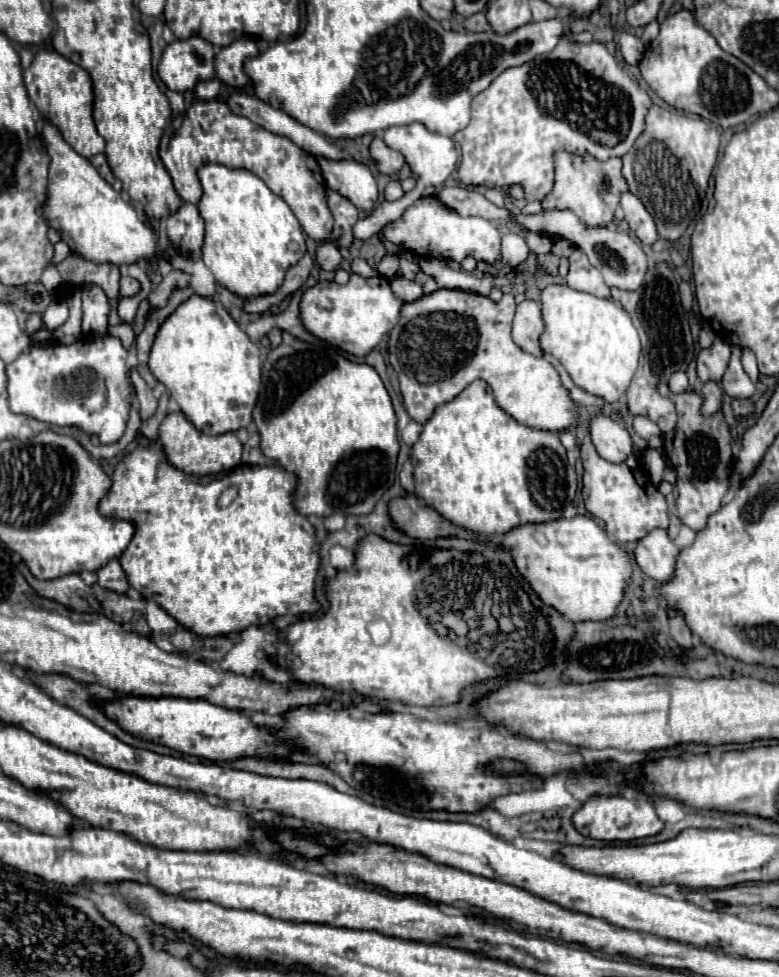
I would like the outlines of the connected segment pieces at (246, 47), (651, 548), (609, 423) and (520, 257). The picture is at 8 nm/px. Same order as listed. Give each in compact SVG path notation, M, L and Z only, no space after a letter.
M241 37L237 41L233 41L231 45L223 47L217 55L215 55L215 71L217 71L217 79L227 83L229 87L245 87L251 85L249 75L243 69L245 59L249 57L257 57L259 49L255 45L255 39L251 37Z
M655 529L643 537L635 549L635 561L645 575L659 583L667 583L675 575L675 561L679 547L667 535L665 529Z
M597 415L591 419L591 439L597 453L611 463L623 463L623 459L633 453L629 431L607 415Z
M507 233L501 241L501 259L505 263L509 263L511 267L519 267L521 263L525 263L529 255L529 247L523 239L523 235L519 233Z

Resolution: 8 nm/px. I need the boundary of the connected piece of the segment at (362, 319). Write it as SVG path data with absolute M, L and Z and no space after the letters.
M351 273L349 283L345 285L321 281L307 289L301 301L301 319L305 327L319 339L329 341L355 357L365 357L395 327L401 307L403 301L393 295L387 277L379 275L365 279Z

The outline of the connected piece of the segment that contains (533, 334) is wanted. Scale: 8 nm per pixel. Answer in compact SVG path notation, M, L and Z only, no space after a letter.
M525 299L517 305L515 319L513 319L513 341L529 351L531 355L543 355L539 347L539 335L543 331L545 323L541 317L541 307L537 301Z

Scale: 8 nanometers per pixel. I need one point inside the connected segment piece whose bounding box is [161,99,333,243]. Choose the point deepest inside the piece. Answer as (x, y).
(222, 137)

